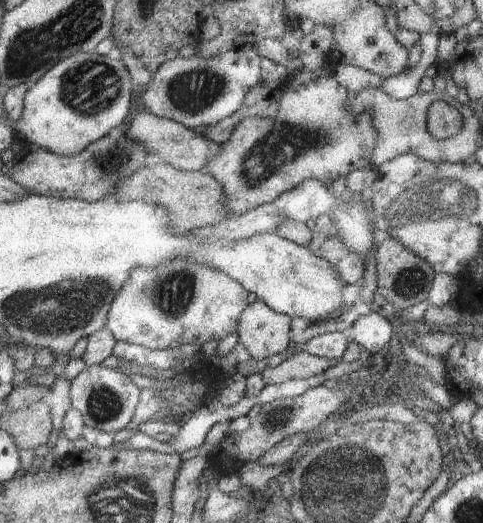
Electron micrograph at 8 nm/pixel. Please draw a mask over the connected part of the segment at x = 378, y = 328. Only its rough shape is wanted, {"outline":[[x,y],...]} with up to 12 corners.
{"outline":[[375,311],[354,324],[354,340],[385,358],[392,332]]}

